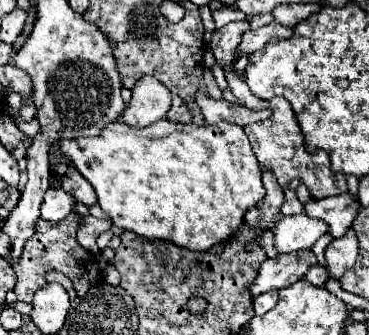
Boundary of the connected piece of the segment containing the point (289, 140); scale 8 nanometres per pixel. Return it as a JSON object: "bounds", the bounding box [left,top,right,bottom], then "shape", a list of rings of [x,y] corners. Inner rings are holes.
{"bounds":[226,70,348,198],"shape":[[[226,70],[226,80],[230,84],[230,90],[232,94],[244,102],[246,108],[250,110],[262,110],[262,108],[270,108],[272,110],[272,116],[264,122],[256,122],[256,124],[248,124],[244,128],[250,144],[252,144],[252,150],[260,162],[260,168],[262,172],[272,172],[278,180],[278,184],[284,189],[287,188],[290,181],[298,178],[306,188],[308,192],[312,194],[312,198],[328,198],[328,196],[338,196],[338,194],[344,194],[348,190],[346,186],[346,178],[344,174],[336,174],[332,172],[330,168],[330,156],[328,152],[324,150],[314,150],[314,152],[308,152],[306,146],[304,146],[304,140],[302,140],[302,132],[298,128],[298,122],[296,122],[296,116],[290,108],[290,102],[286,102],[284,98],[278,98],[274,96],[272,100],[262,100],[258,96],[254,96],[246,82],[232,76],[230,70]]]}

